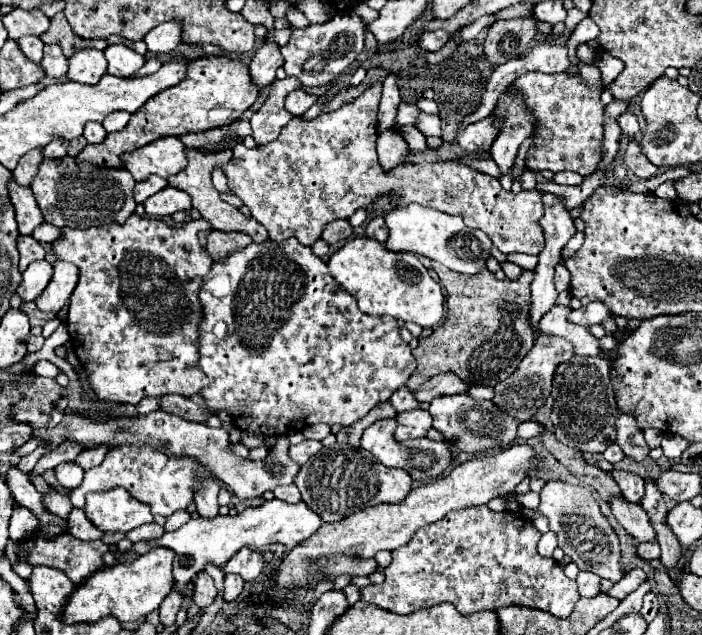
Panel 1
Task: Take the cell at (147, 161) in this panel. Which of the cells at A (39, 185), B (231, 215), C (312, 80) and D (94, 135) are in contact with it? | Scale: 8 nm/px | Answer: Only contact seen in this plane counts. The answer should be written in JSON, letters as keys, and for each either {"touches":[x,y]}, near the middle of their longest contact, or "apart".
{"A":{"touches":[131,174]},"B":{"touches":[183,168]},"C":"apart","D":"apart"}

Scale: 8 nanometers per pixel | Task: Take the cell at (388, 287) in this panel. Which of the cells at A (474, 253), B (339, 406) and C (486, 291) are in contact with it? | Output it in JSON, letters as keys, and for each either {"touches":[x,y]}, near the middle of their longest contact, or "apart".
{"A":{"touches":[398,252]},"B":{"touches":[355,297]},"C":{"touches":[444,303]}}

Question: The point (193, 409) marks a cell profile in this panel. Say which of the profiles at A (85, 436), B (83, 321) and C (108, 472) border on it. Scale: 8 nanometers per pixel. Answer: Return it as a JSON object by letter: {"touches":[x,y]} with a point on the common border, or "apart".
{"A":{"touches":[183,417]},"B":{"touches":[176,394]},"C":"apart"}

